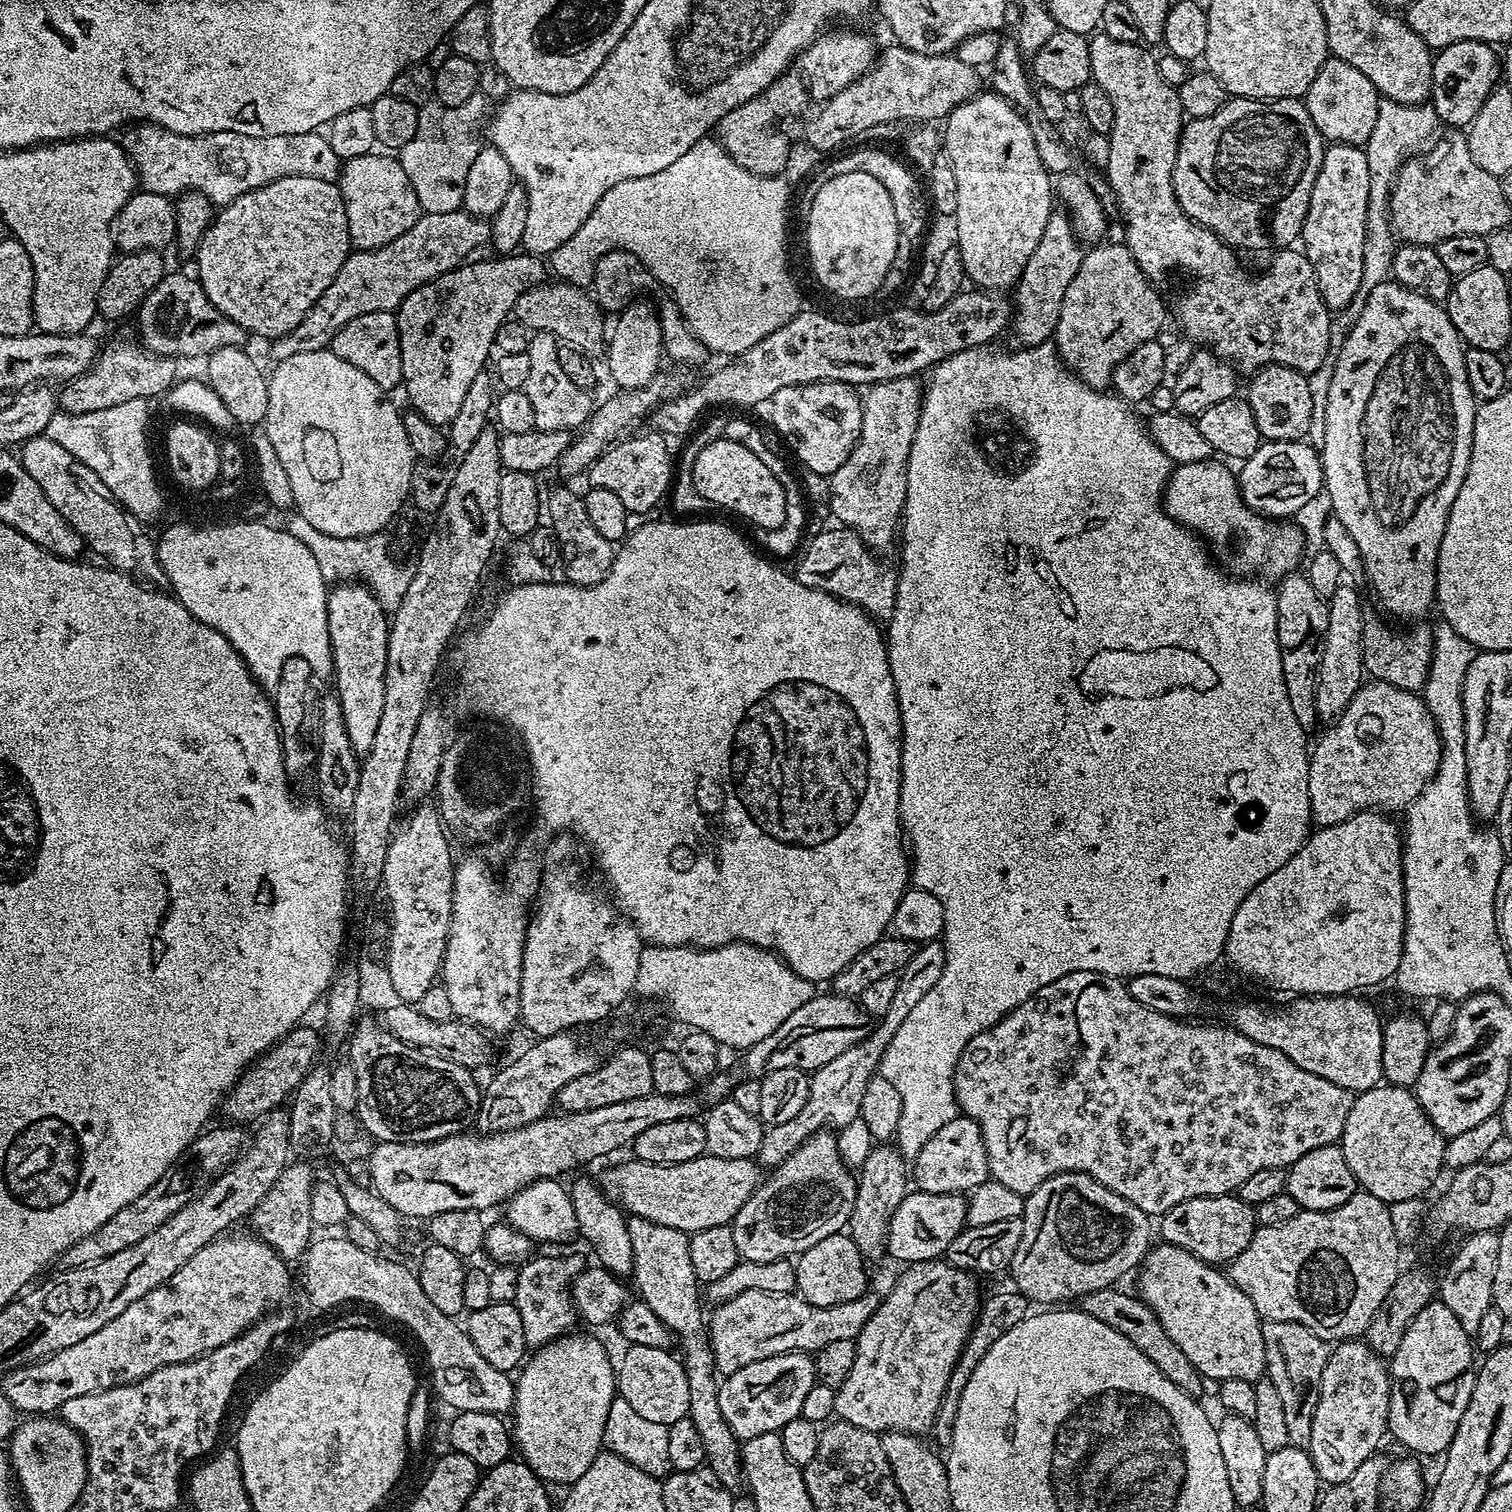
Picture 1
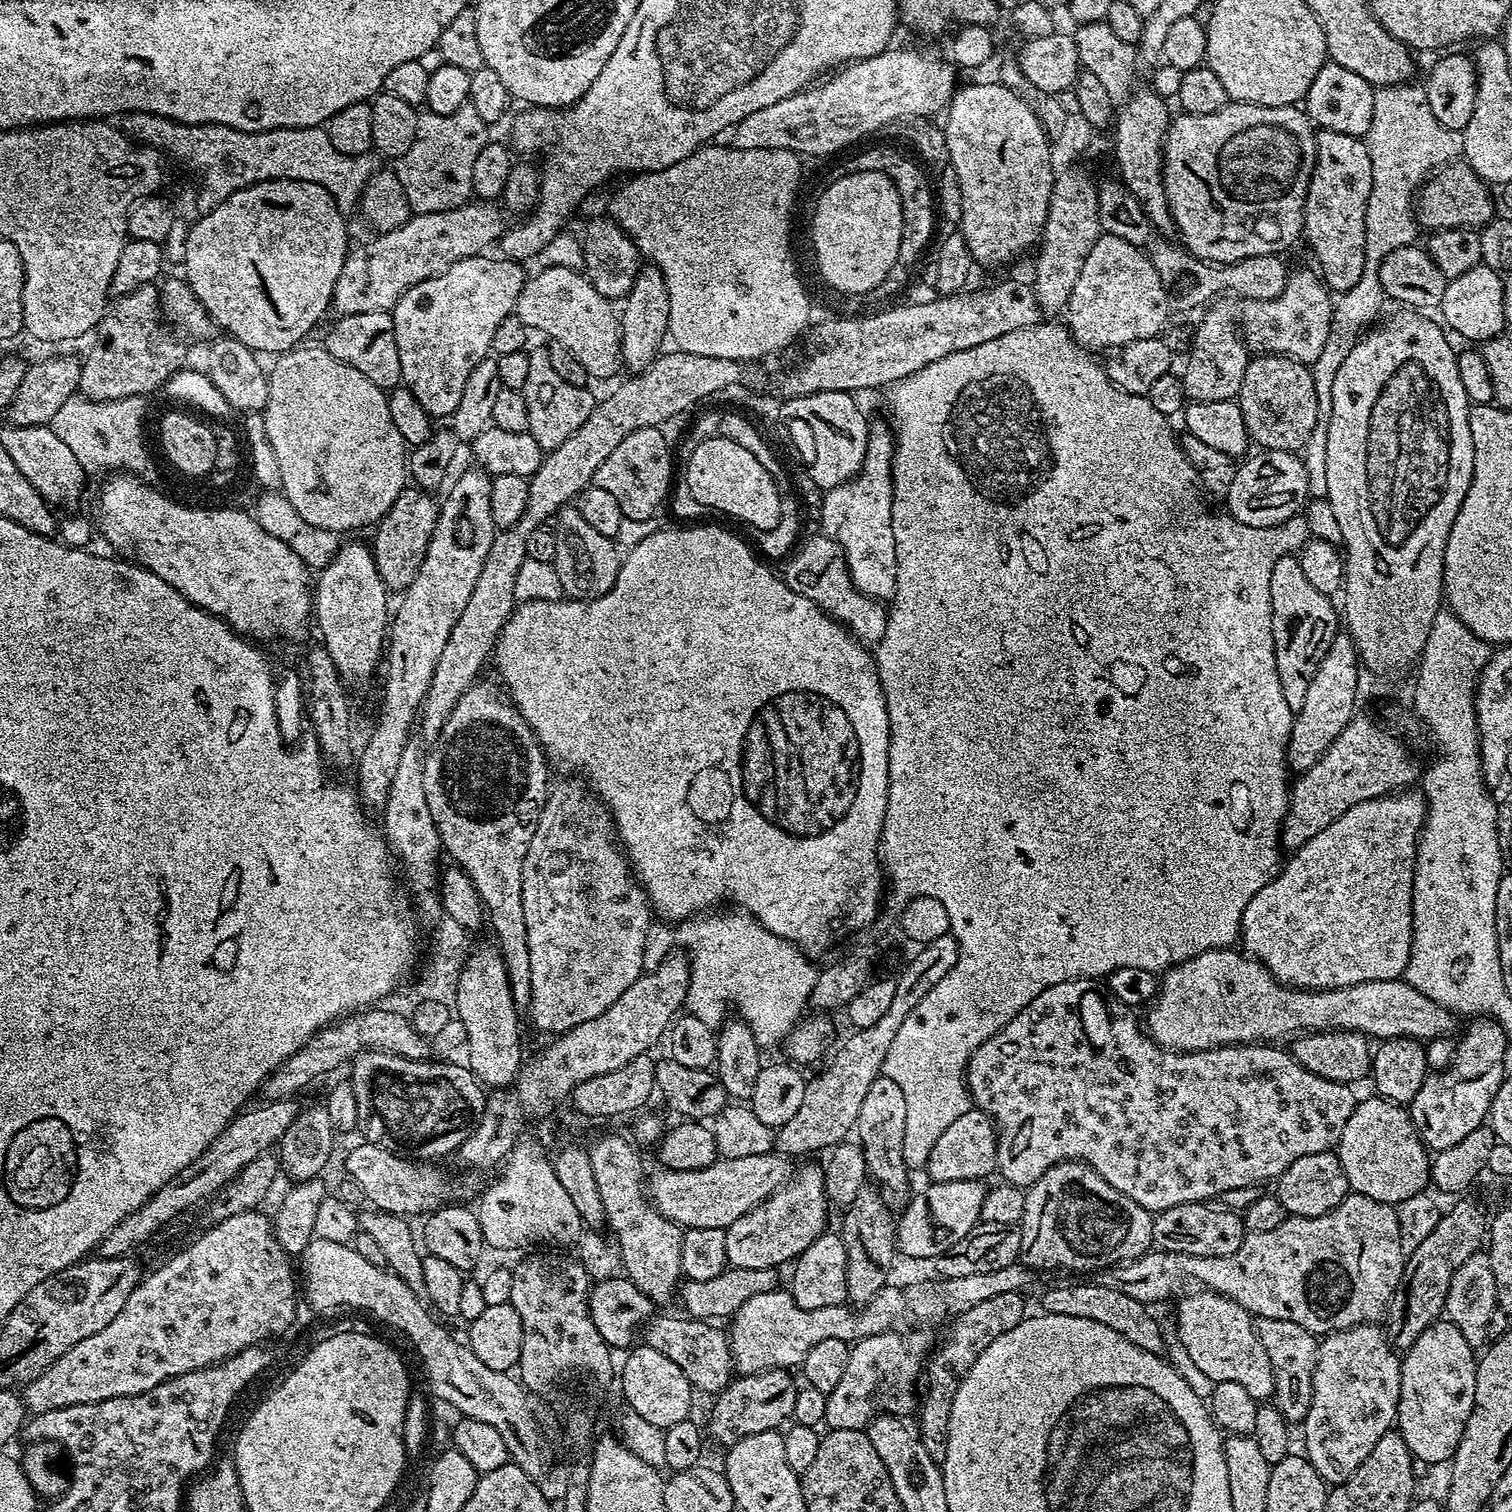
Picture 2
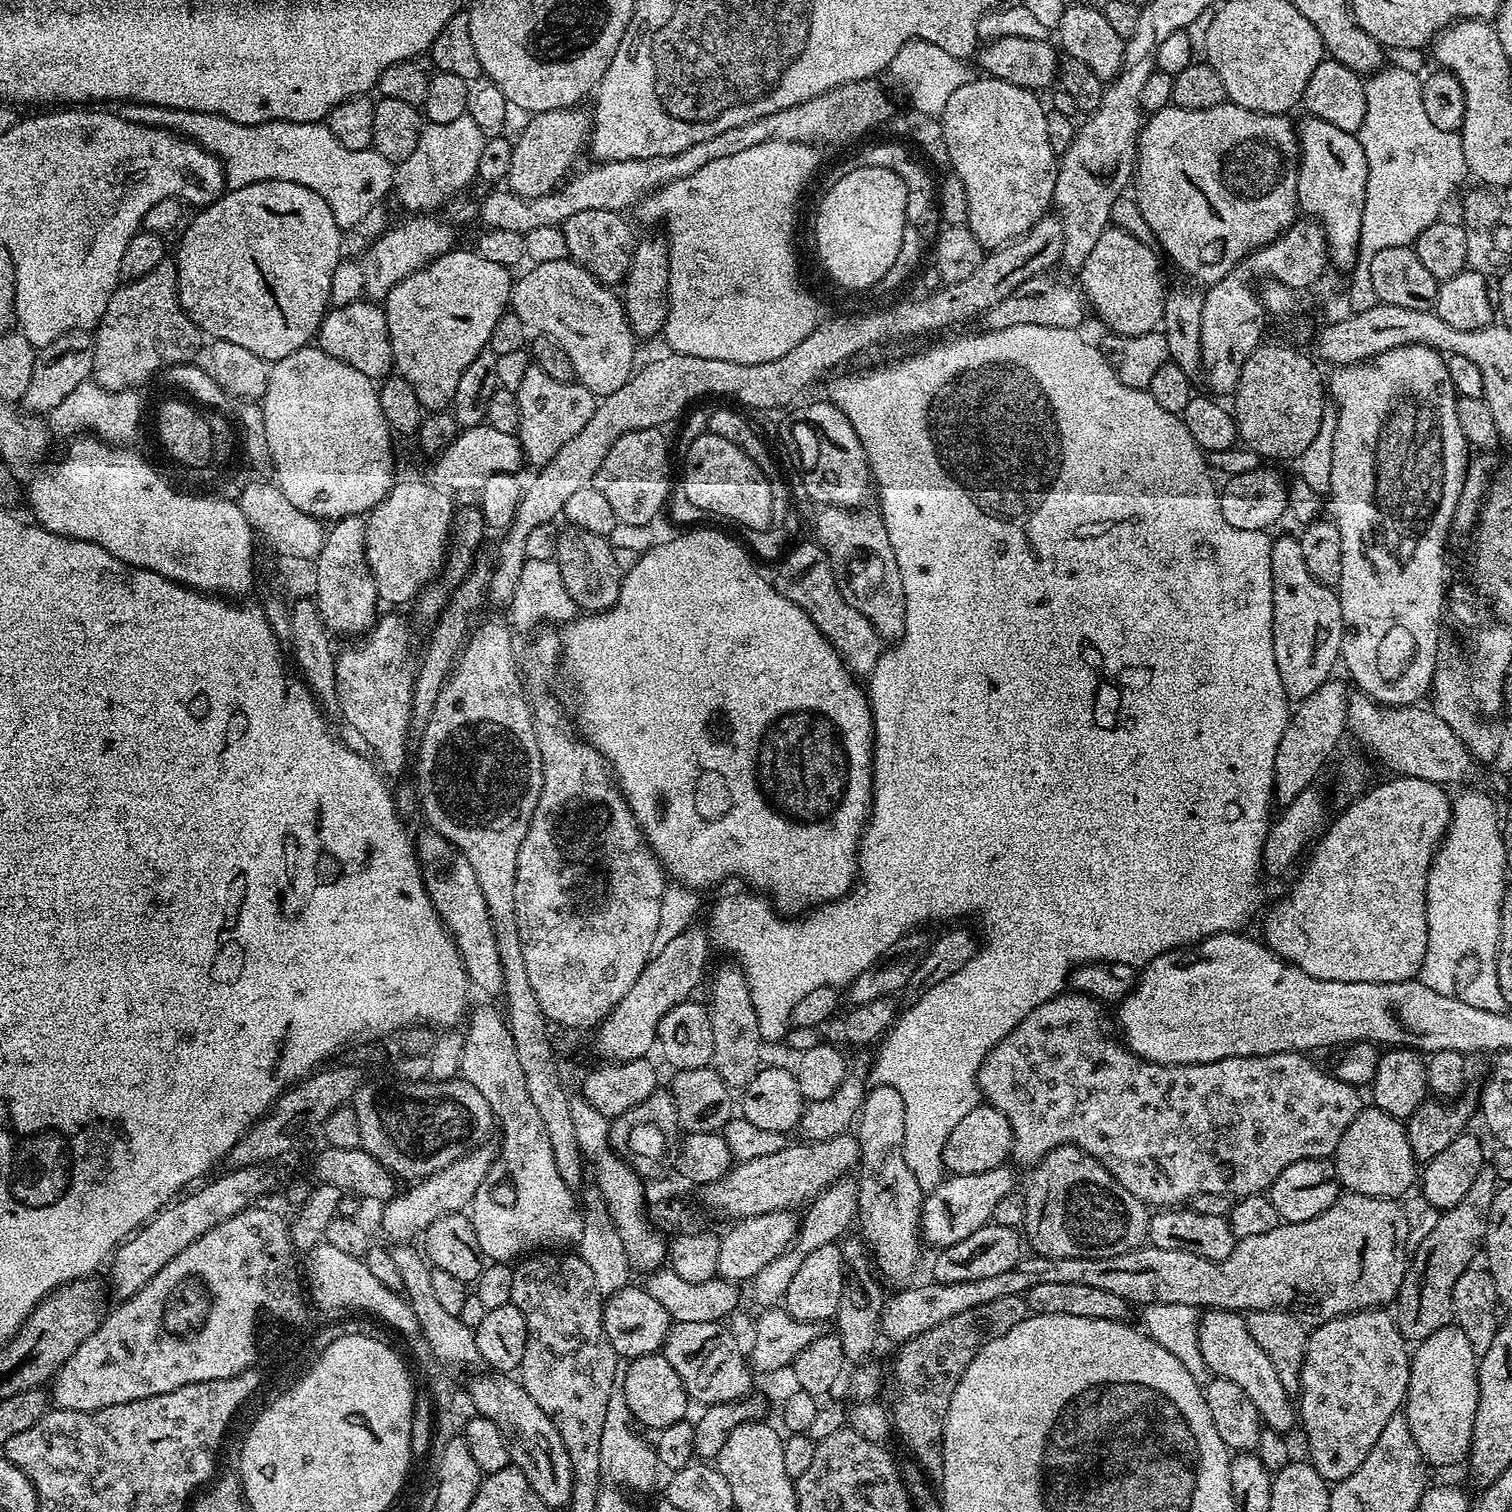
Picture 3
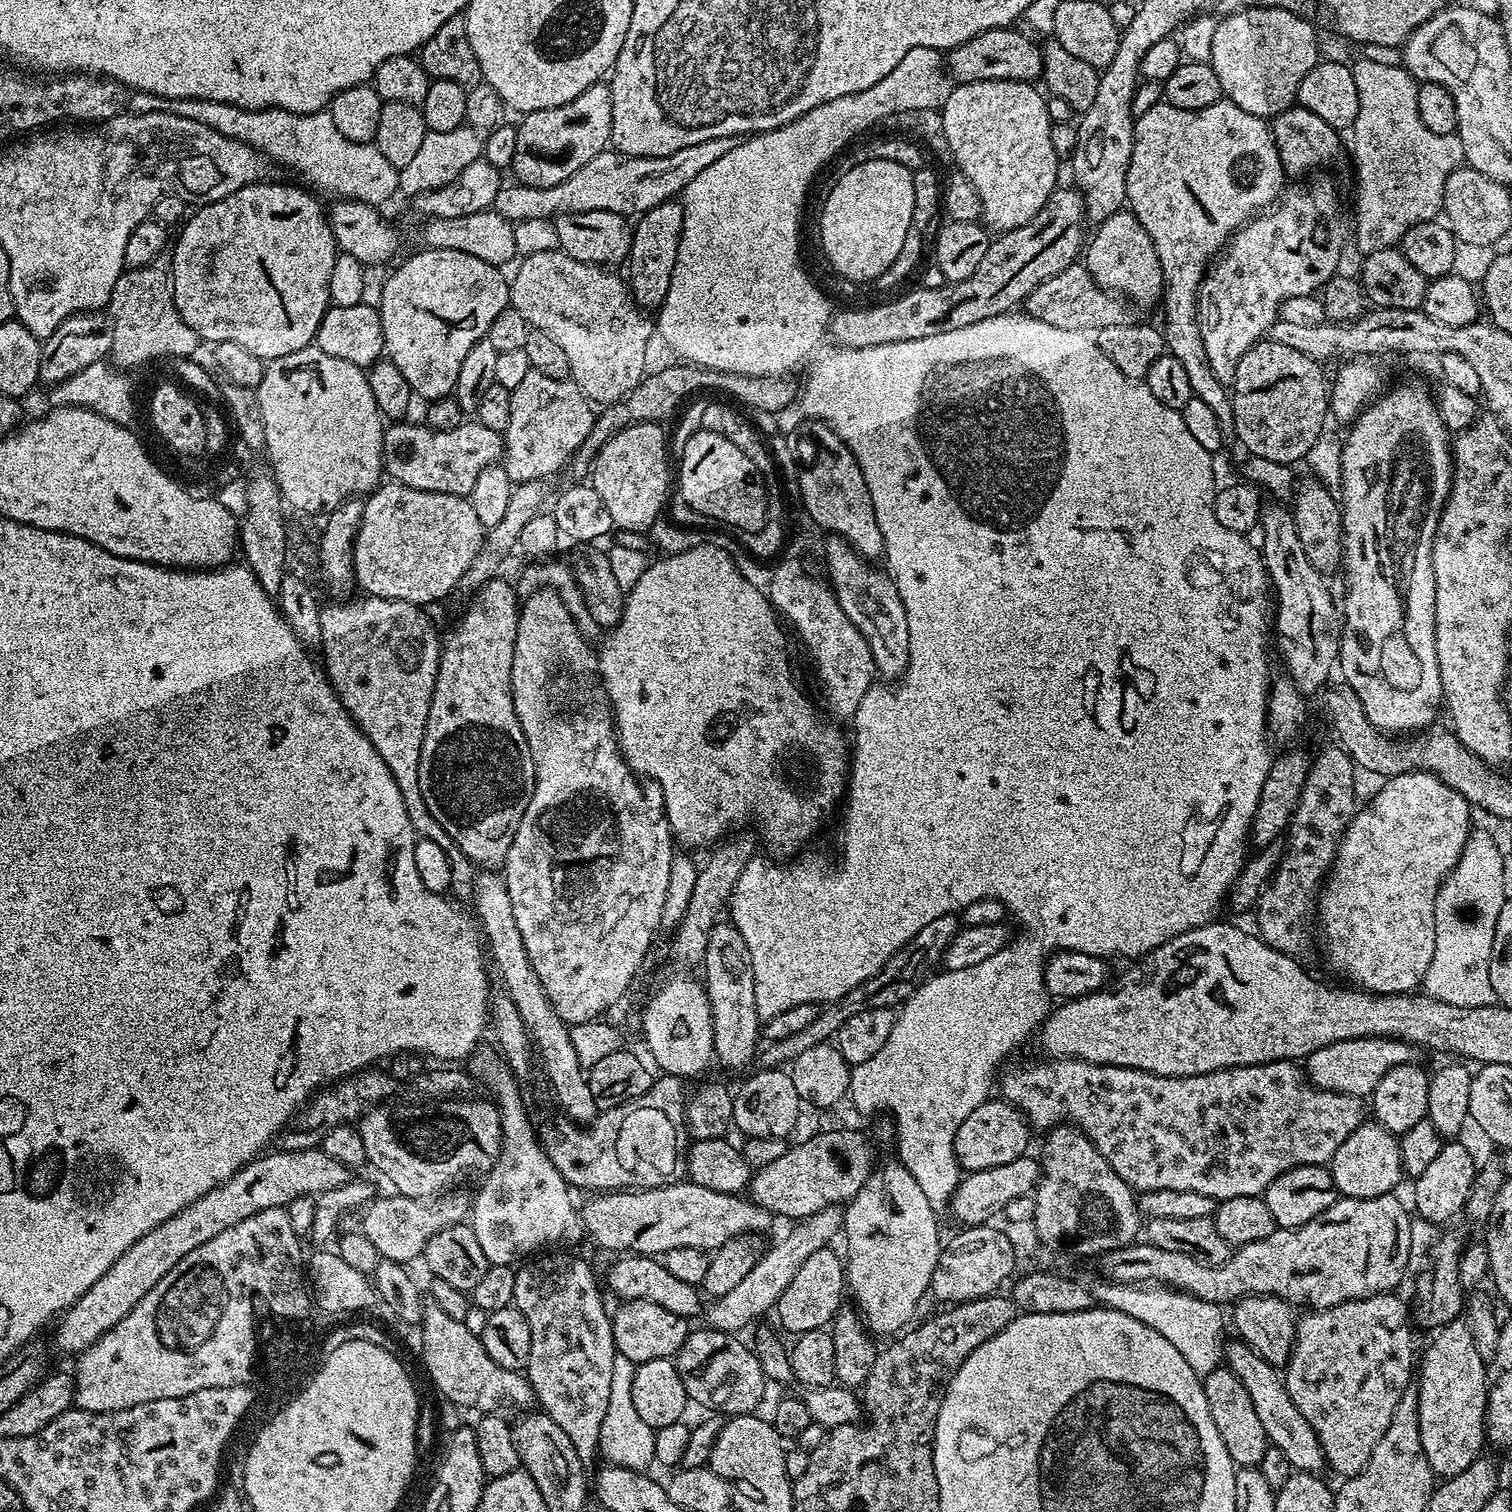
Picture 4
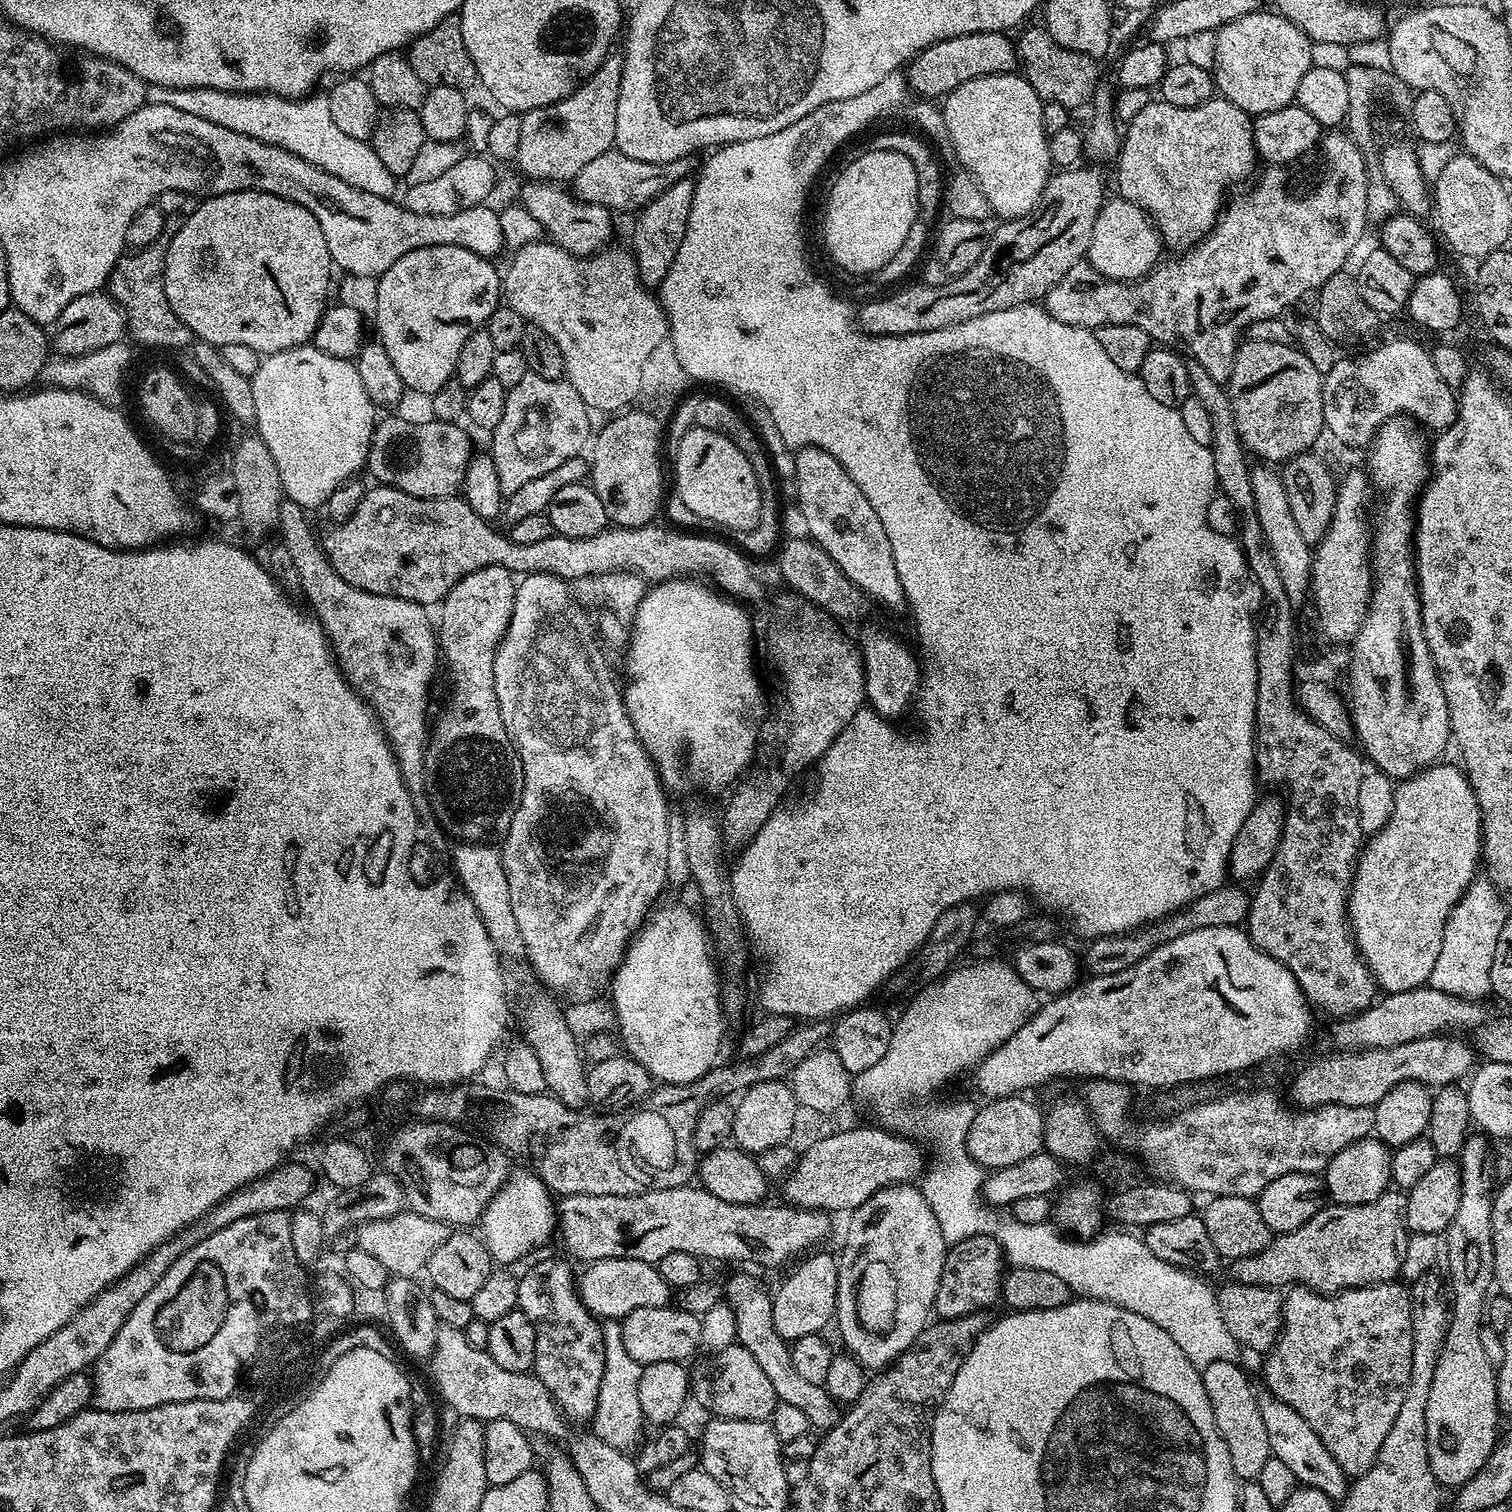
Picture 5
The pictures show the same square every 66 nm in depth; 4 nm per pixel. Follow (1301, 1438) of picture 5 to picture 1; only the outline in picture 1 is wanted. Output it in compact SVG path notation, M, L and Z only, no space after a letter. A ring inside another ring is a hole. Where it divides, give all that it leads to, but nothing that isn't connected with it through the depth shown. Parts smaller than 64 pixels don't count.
M1160 1242L1148 1249L1138 1275L1140 1299L1154 1310L1166 1334L1178 1342L1182 1354L1194 1362L1201 1377L1217 1382L1230 1378L1255 1382L1265 1375L1262 1318L1254 1310L1254 1302L1217 1265Z

